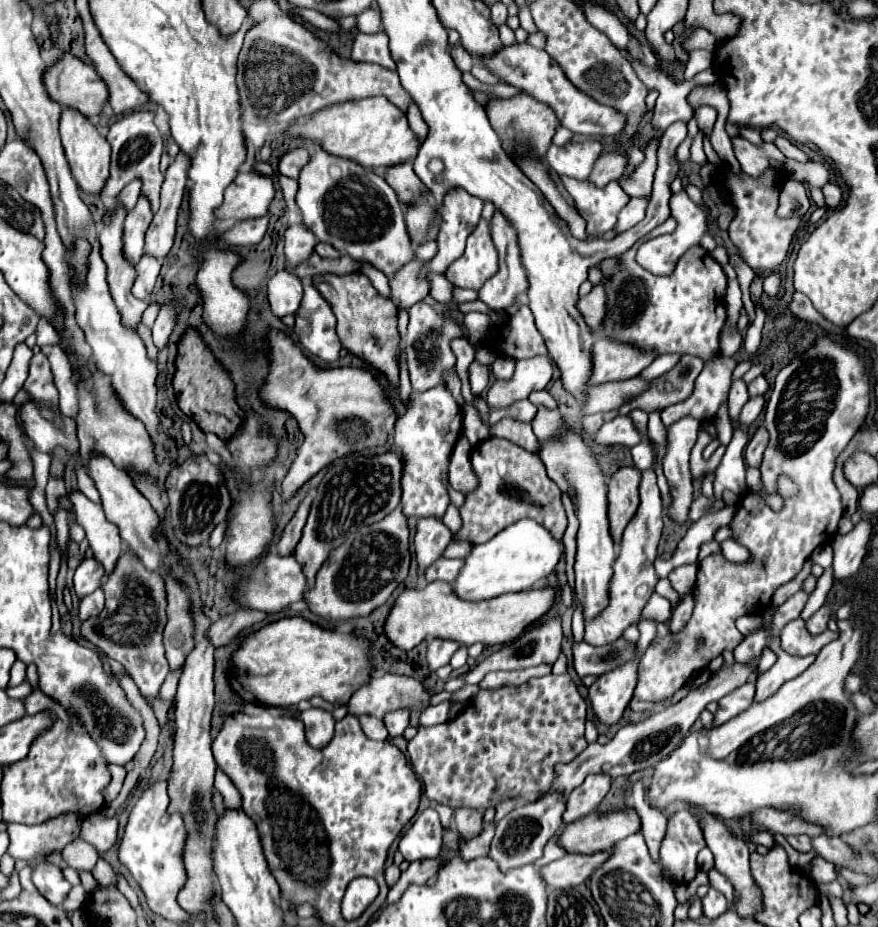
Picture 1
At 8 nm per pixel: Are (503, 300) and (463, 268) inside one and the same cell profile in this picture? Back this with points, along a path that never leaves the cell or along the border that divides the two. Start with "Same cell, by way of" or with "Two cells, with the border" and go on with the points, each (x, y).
Two cells, with the border (478, 291), (478, 289), (481, 289), (483, 287), (483, 284), (485, 284), (487, 280), (490, 280), (498, 272), (499, 255), (491, 236), (490, 221)

